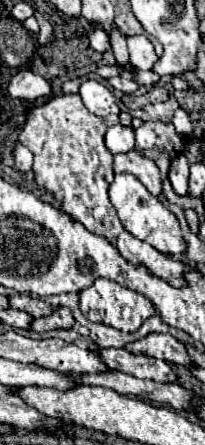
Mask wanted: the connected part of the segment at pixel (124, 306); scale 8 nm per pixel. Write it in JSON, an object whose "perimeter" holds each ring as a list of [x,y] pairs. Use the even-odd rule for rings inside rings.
{"perimeter":[[[98,278],[90,288],[80,292],[80,310],[90,322],[100,322],[120,332],[136,332],[144,320],[156,314],[154,304],[144,294],[138,294],[136,290],[130,290],[126,286],[118,286],[116,282],[106,278]]]}

